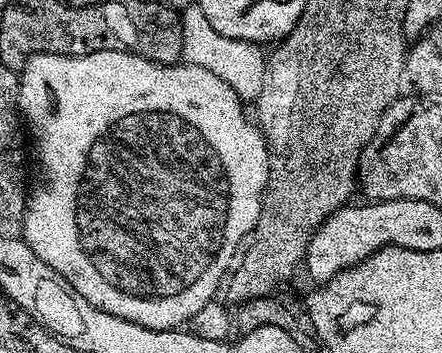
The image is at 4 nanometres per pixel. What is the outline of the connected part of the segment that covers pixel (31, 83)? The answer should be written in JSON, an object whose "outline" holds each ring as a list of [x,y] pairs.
{"outline":[[[33,54],[21,67],[19,79],[19,109],[26,125],[27,122],[31,125],[32,136],[36,138],[35,146],[39,149],[39,166],[43,169],[44,178],[43,186],[36,190],[34,187],[27,199],[21,235],[23,241],[30,246],[31,253],[37,255],[40,262],[49,264],[49,268],[65,276],[65,280],[69,280],[72,288],[85,296],[89,304],[153,330],[182,327],[196,315],[199,308],[205,307],[207,302],[216,297],[215,285],[224,281],[225,271],[232,265],[231,254],[240,253],[239,238],[246,239],[249,232],[254,230],[255,221],[259,219],[265,176],[271,167],[265,156],[262,133],[257,132],[254,125],[247,126],[247,114],[239,110],[241,100],[238,96],[215,78],[213,72],[194,68],[179,69],[160,68],[157,63],[145,62],[136,54]]]}

